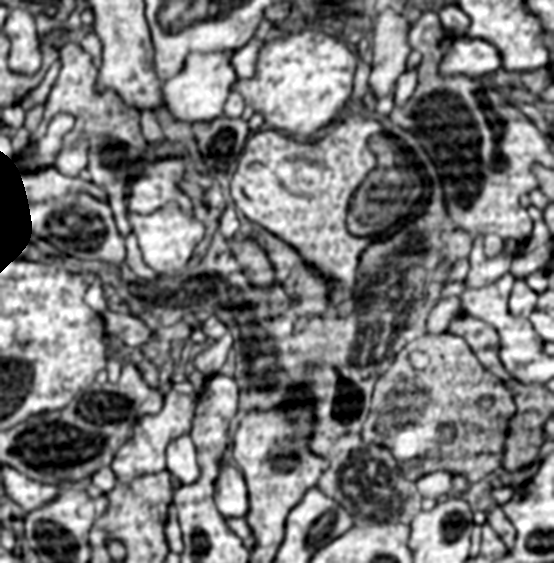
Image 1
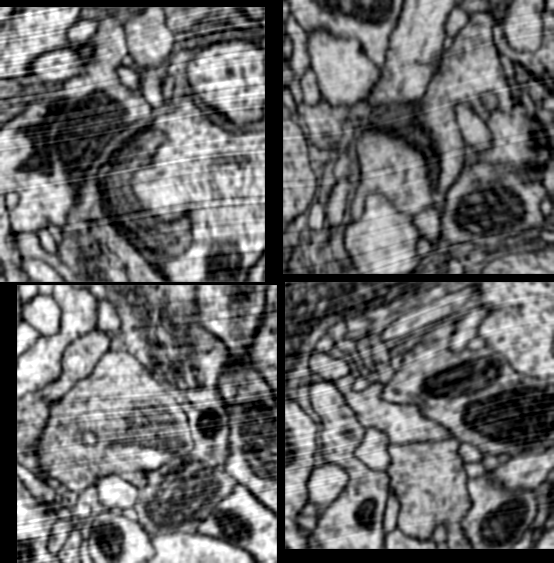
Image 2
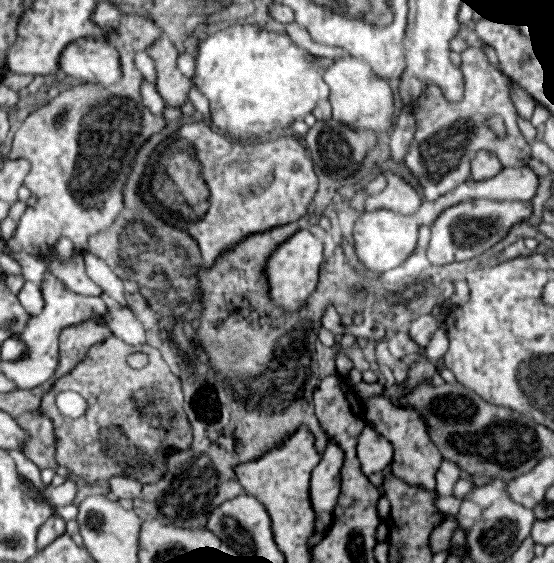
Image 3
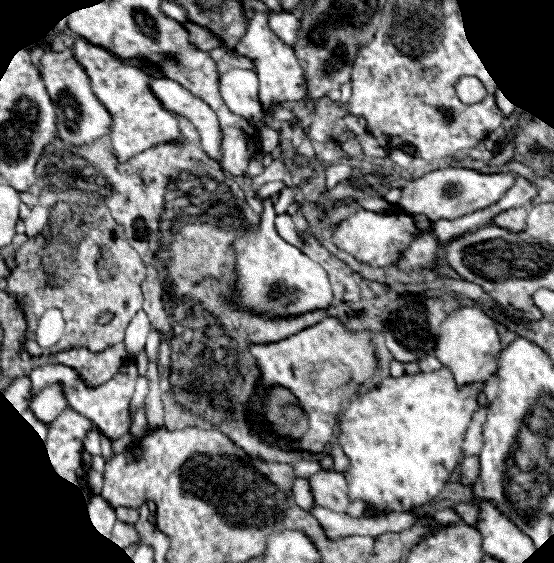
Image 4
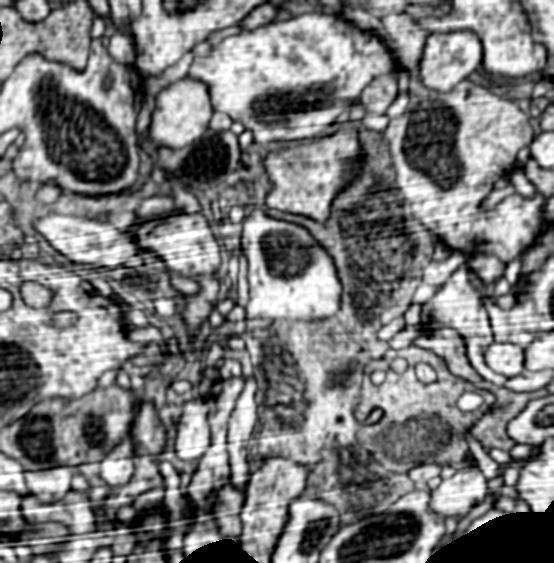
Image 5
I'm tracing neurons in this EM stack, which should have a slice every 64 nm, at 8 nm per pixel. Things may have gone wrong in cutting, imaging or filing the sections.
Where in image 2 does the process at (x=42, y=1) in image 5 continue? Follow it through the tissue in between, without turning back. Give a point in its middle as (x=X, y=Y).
(x=523, y=24)

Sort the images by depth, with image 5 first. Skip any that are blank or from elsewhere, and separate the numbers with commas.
5, 4, 3, 1, 2

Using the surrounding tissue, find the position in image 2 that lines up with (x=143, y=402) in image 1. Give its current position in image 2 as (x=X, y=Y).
(x=416, y=385)

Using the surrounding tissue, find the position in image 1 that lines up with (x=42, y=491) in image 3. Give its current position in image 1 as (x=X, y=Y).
(x=511, y=491)

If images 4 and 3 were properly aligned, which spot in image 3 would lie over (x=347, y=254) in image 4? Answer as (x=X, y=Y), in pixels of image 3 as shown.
(x=348, y=247)

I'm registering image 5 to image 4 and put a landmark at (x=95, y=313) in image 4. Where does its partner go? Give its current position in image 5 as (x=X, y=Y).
(x=430, y=380)

